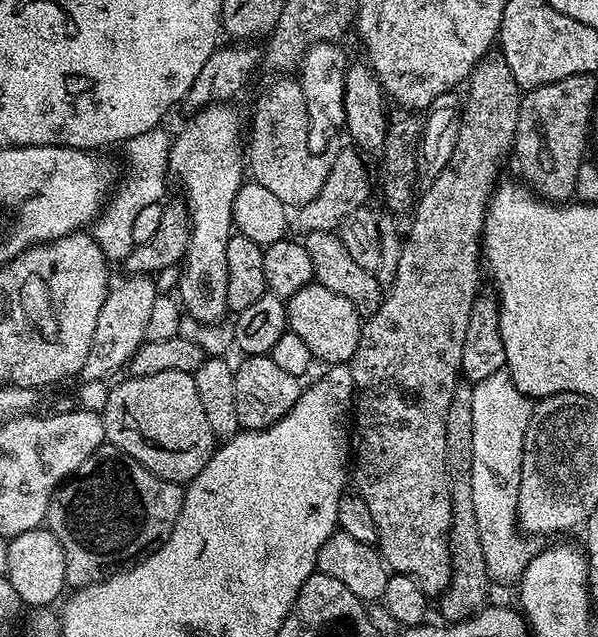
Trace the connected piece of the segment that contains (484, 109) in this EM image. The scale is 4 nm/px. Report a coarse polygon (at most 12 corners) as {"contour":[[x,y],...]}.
{"contour":[[470,72],[452,159],[365,318],[352,483],[393,572],[451,577],[445,420],[511,156],[516,79]]}

